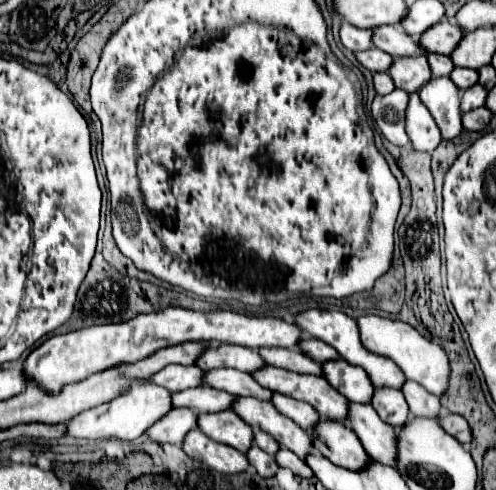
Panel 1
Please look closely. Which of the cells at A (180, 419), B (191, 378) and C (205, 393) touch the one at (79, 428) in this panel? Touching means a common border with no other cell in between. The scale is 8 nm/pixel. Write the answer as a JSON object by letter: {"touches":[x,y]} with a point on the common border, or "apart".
{"A":{"touches":[160,419]},"B":{"touches":[157,384]},"C":{"touches":[171,399]}}

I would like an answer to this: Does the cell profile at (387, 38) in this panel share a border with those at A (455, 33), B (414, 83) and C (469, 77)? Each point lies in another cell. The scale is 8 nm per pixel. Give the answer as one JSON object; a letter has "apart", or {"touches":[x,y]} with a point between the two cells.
{"A":{"touches":[420,46]},"B":{"touches":[406,56]},"C":"apart"}

